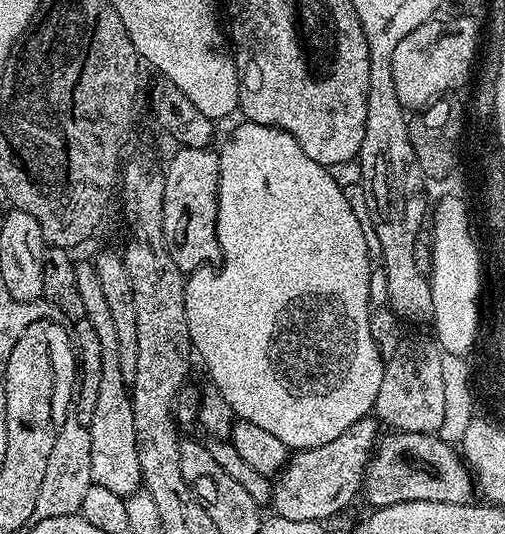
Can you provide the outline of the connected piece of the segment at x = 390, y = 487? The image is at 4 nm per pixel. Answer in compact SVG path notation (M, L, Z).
M387 432L380 437L375 453L372 454L367 471L363 477L362 497L367 497L368 507L378 508L389 504L405 504L409 500L433 500L434 502L471 502L471 486L473 490L473 475L460 451L452 443L443 441L434 433L412 434L402 432Z

